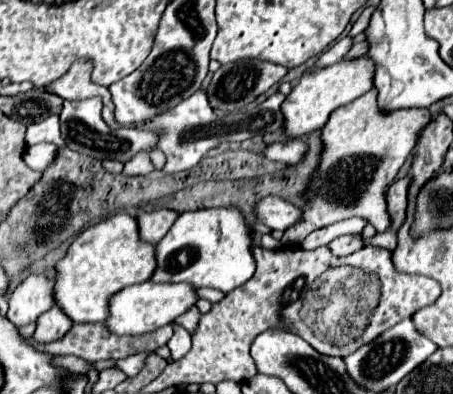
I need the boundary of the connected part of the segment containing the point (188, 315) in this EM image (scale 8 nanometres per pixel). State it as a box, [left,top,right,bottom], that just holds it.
[173,306,201,334]

